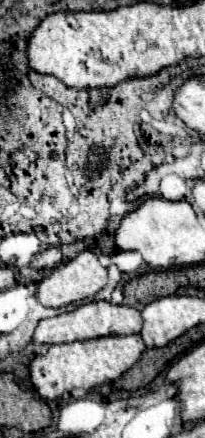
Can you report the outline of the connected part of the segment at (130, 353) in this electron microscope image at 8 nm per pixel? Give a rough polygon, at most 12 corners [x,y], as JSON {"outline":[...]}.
{"outline":[[139,333],[49,345],[29,363],[43,399],[119,379]]}

